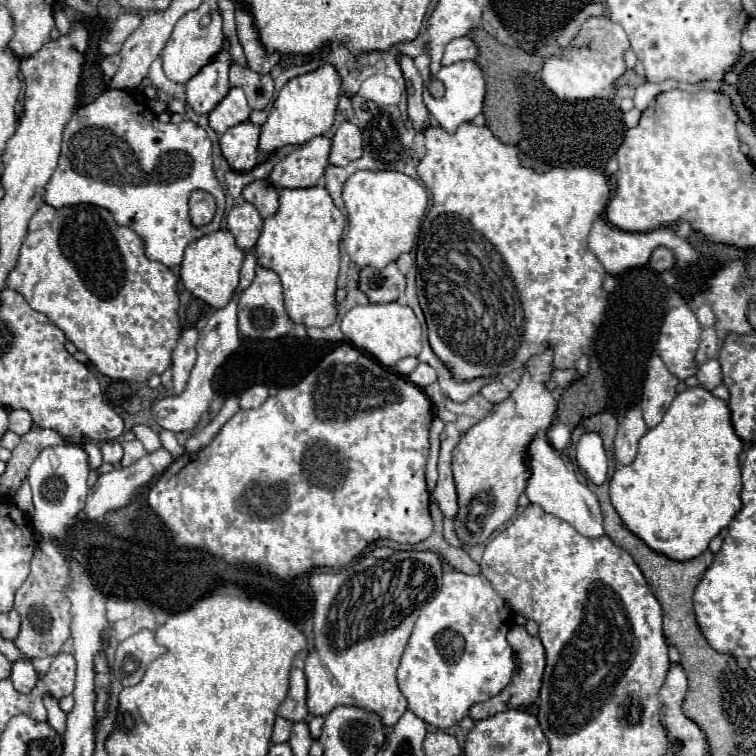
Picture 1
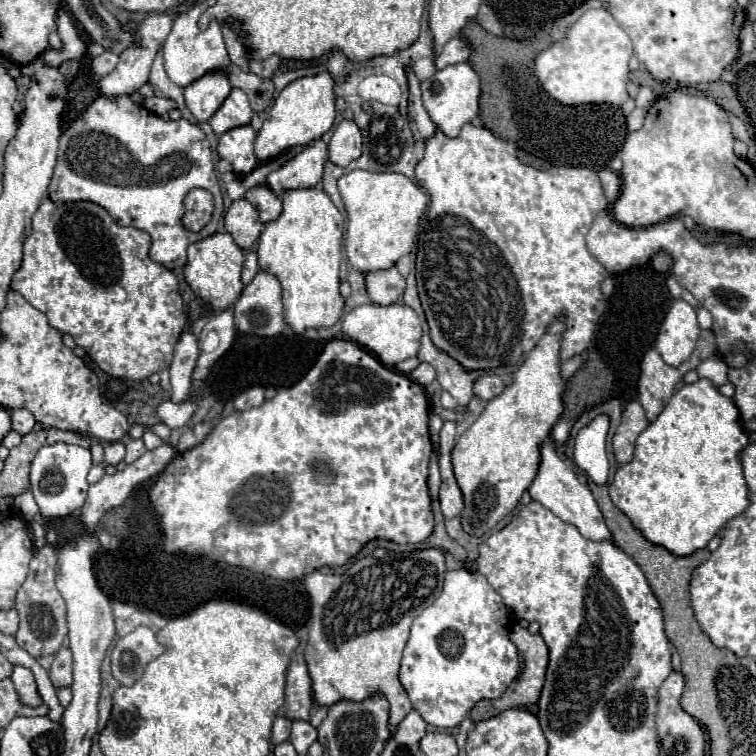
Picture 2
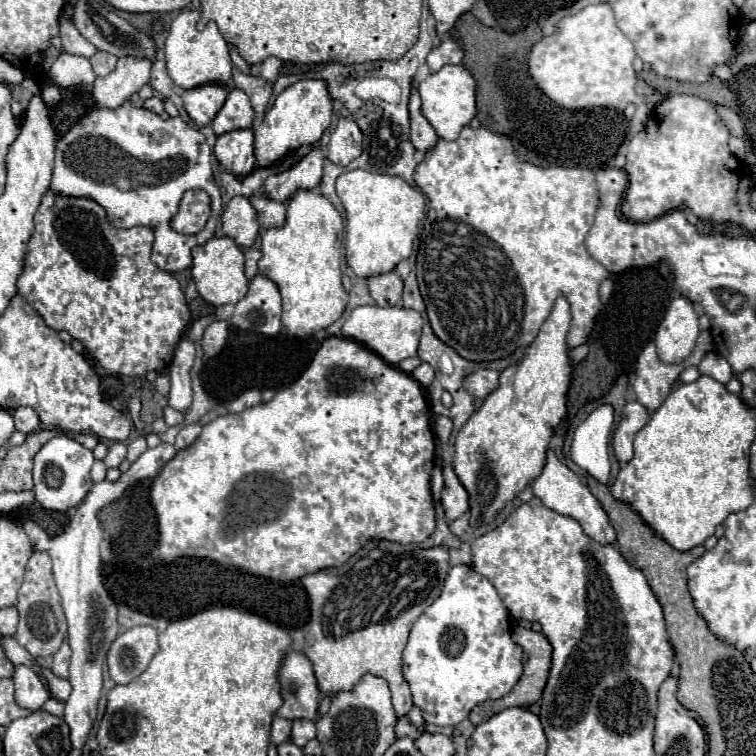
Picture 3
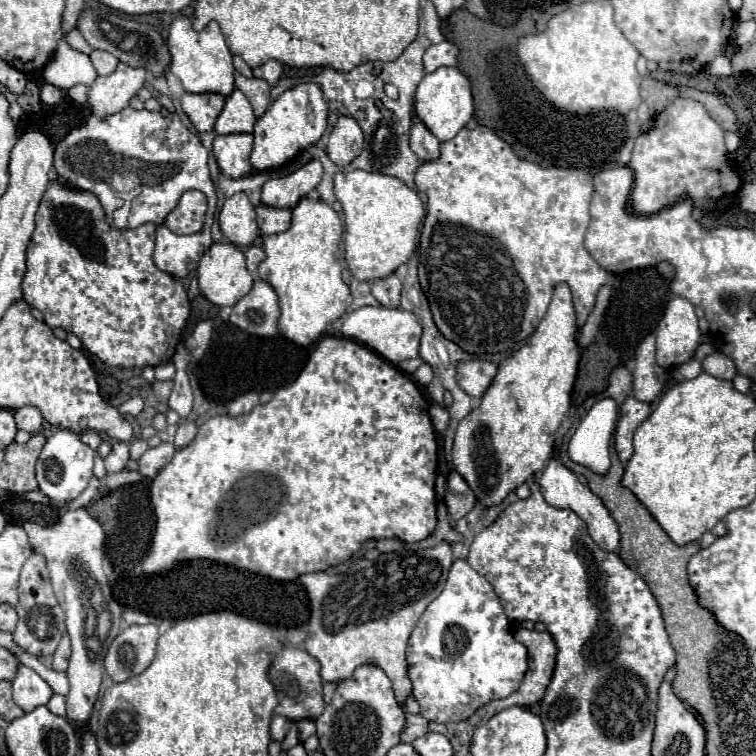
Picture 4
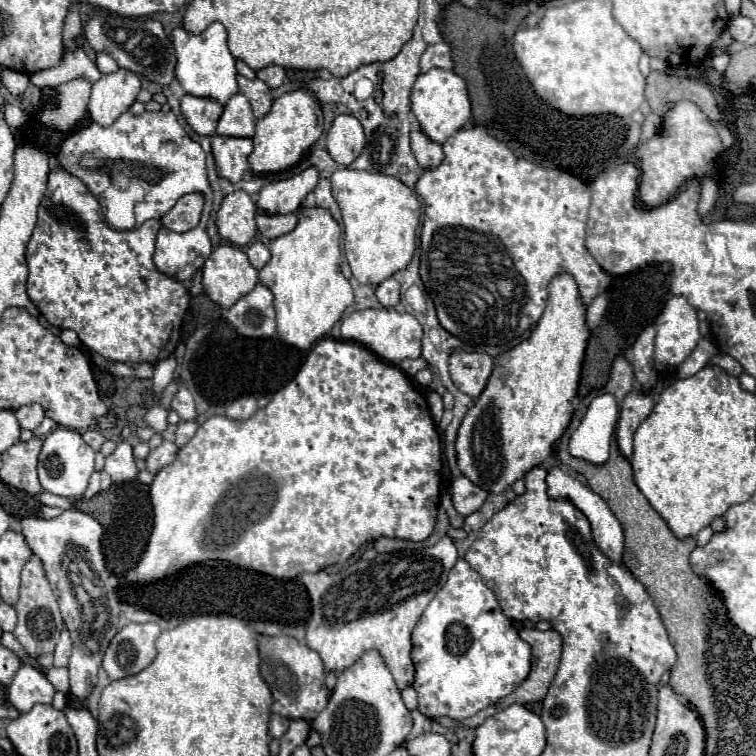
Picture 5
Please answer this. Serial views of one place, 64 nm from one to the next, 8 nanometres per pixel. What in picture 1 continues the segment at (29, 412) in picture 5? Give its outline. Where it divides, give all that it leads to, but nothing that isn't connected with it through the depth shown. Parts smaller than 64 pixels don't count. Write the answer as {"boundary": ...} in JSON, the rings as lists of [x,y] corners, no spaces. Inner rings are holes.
{"boundary":[[[10,410],[10,430],[18,436],[32,430],[32,416],[26,410]]]}

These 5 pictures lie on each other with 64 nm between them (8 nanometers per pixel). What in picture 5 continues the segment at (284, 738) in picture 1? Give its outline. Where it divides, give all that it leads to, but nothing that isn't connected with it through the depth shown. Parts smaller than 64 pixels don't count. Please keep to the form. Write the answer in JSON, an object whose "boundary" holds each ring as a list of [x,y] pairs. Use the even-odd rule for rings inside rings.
{"boundary":[[[272,714],[270,716],[270,726],[268,726],[268,732],[272,738],[282,738],[282,734],[288,730],[288,724],[290,720],[280,716],[280,714]]]}

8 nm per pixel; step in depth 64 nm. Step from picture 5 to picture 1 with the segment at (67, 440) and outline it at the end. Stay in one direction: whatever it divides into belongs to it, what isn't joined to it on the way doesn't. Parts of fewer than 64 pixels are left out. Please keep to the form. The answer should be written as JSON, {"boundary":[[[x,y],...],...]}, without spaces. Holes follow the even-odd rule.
{"boundary":[[[70,444],[44,448],[30,466],[28,482],[34,492],[32,524],[46,540],[64,542],[68,526],[76,522],[78,512],[84,508],[84,500],[88,496],[88,484],[86,484],[88,472],[90,472],[88,454],[84,452],[82,446],[70,446]]]}

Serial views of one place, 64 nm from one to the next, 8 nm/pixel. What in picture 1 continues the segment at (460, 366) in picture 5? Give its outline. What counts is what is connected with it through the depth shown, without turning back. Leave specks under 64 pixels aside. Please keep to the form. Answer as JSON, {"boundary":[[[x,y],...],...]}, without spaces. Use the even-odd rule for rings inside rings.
{"boundary":[[[492,380],[490,384],[486,384],[482,390],[480,390],[480,394],[486,398],[486,400],[490,400],[490,402],[500,402],[500,400],[504,400],[504,396],[508,396],[508,388],[500,382],[500,380]]]}

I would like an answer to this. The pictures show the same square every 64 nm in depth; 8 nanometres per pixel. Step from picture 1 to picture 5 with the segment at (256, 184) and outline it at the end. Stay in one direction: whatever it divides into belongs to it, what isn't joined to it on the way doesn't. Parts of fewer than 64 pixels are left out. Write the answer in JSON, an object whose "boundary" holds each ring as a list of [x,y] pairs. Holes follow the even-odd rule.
{"boundary":[[[258,214],[256,222],[258,222],[258,230],[262,232],[262,236],[268,240],[274,240],[292,232],[292,228],[296,228],[298,224],[298,216],[296,214],[284,214],[284,216]]]}

